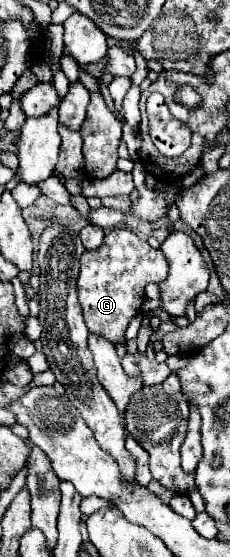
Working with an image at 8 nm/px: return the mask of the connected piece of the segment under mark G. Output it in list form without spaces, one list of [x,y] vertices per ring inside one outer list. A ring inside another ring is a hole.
[[[115,228],[105,234],[101,248],[83,252],[81,272],[77,278],[77,296],[89,332],[109,340],[111,344],[123,344],[127,324],[135,314],[139,314],[145,300],[145,286],[149,282],[165,280],[167,270],[163,252],[151,248],[131,230]]]

